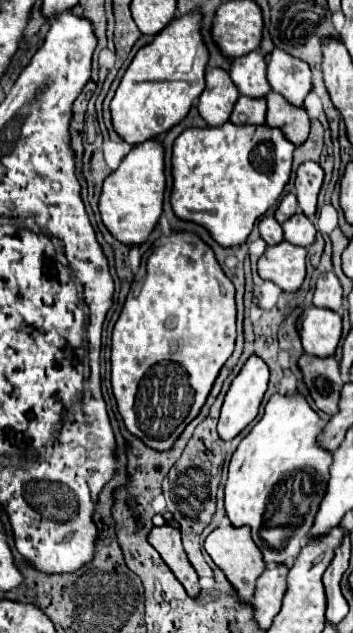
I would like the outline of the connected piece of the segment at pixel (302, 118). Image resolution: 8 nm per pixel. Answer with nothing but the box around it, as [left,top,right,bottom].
[265,92,309,146]

